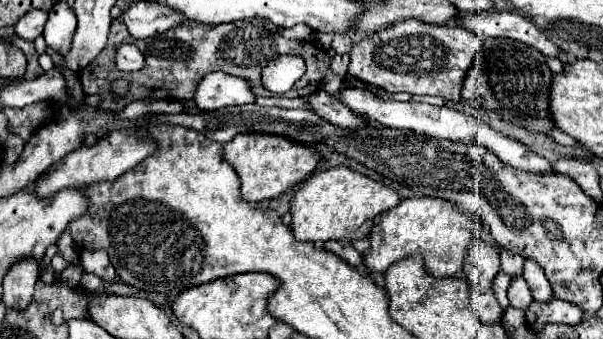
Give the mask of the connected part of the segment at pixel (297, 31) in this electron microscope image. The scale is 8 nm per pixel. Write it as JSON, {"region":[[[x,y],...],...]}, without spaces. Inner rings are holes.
{"region":[[[295,25],[291,29],[285,29],[283,37],[287,37],[287,39],[311,39],[313,29],[309,29],[307,25]]]}

